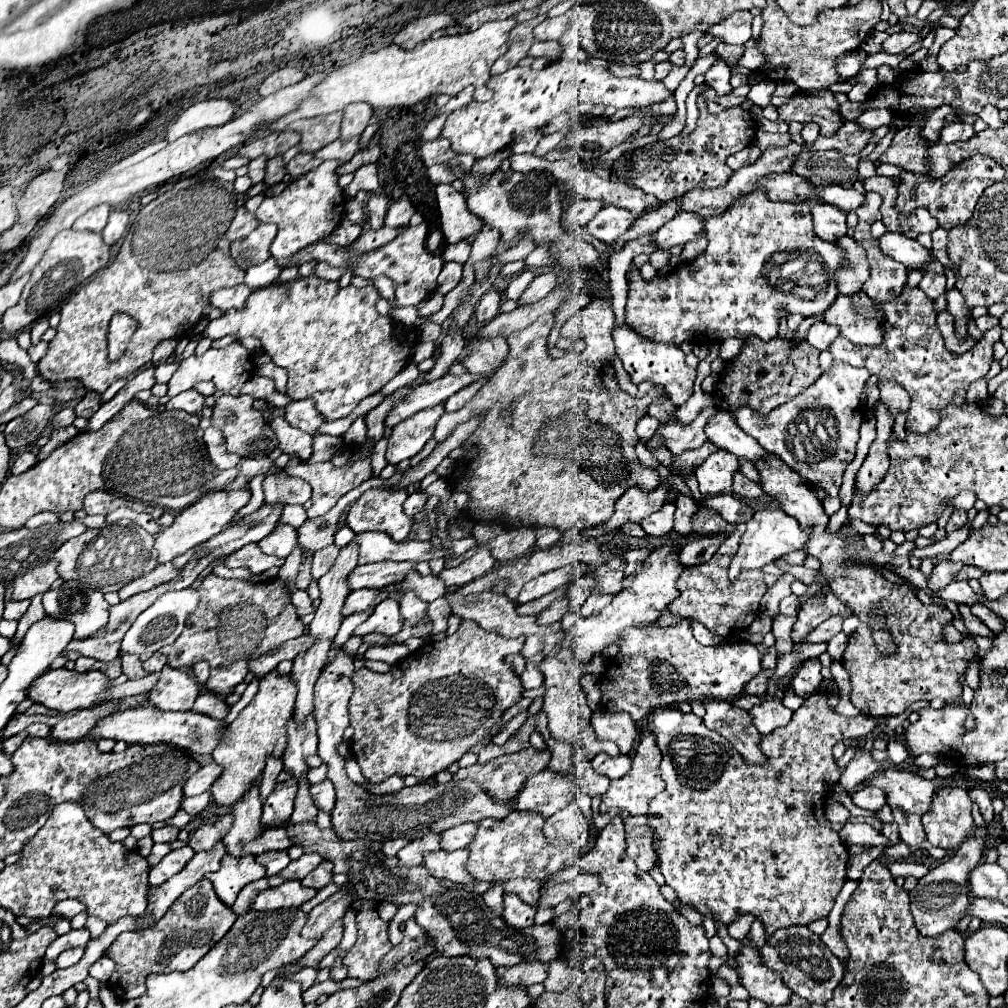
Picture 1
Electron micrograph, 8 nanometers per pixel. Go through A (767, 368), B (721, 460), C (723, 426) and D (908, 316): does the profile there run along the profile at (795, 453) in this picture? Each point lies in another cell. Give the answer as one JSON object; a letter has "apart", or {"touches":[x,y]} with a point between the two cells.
{"A":{"touches":[778,405]},"B":"apart","C":{"touches":[752,436]},"D":{"touches":[853,365]}}

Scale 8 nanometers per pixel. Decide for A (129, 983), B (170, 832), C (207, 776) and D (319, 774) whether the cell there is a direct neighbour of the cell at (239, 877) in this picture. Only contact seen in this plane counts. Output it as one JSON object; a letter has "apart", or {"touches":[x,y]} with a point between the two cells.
{"A":{"touches":[216,893]},"B":"apart","C":"apart","D":"apart"}

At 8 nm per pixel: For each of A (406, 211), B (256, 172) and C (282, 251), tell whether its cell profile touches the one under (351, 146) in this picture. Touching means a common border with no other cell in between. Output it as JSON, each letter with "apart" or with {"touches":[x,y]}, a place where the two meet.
{"A":"apart","B":"apart","C":{"touches":[333,158]}}

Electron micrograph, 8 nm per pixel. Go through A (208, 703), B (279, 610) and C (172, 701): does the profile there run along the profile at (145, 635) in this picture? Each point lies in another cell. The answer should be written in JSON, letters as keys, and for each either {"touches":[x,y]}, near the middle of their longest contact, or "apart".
{"A":"apart","B":{"touches":[185,621]},"C":"apart"}

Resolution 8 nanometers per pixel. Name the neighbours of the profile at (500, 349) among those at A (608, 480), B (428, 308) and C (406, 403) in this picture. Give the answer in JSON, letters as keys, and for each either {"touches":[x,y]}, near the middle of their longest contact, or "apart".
{"A":{"touches":[506,359]},"B":"apart","C":{"touches":[475,373]}}

